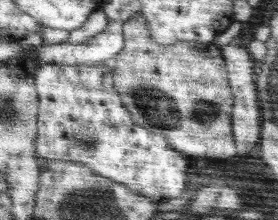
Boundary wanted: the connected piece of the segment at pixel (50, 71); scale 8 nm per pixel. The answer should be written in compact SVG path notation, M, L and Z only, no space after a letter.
M112 62L97 63L93 66L57 64L39 65L36 71L36 90L40 94L39 135L36 152L41 159L51 162L74 162L85 164L89 170L107 179L121 183L137 195L143 195L155 203L169 201L181 196L187 185L187 157L173 151L166 136L150 132L135 123L129 111L115 91L112 78Z

